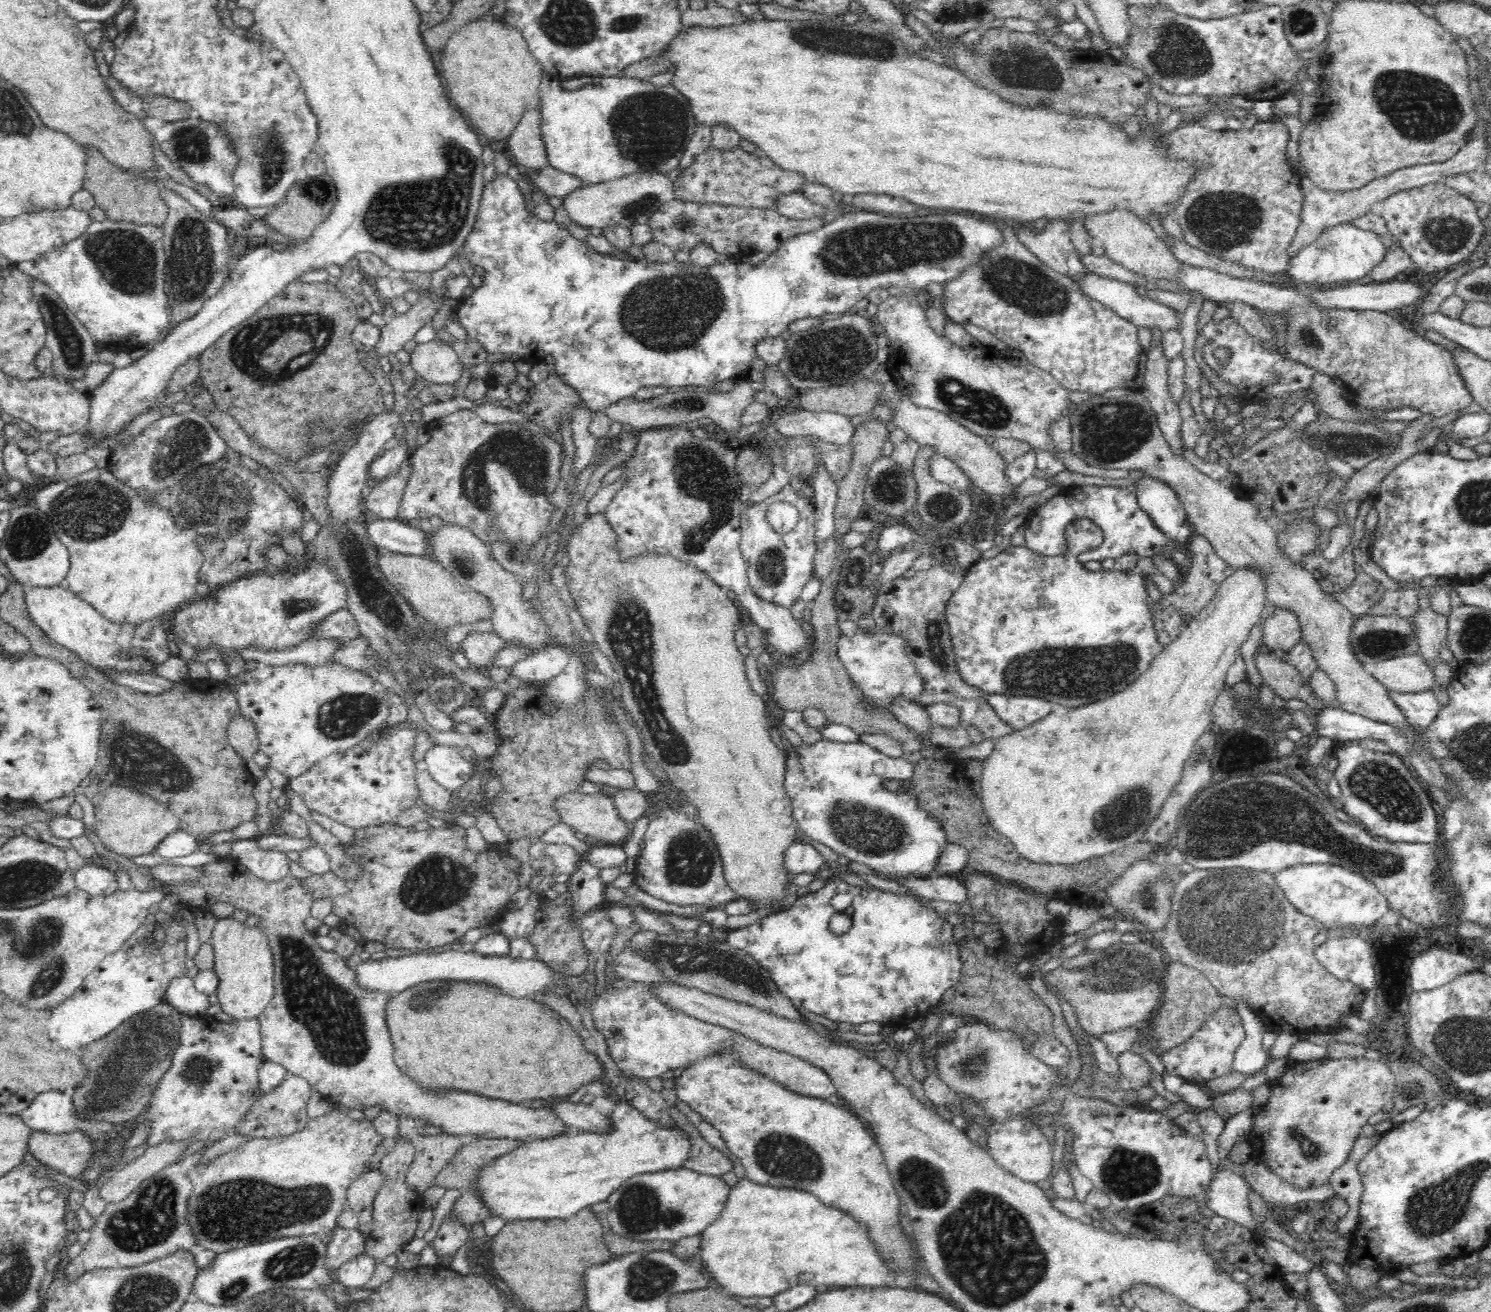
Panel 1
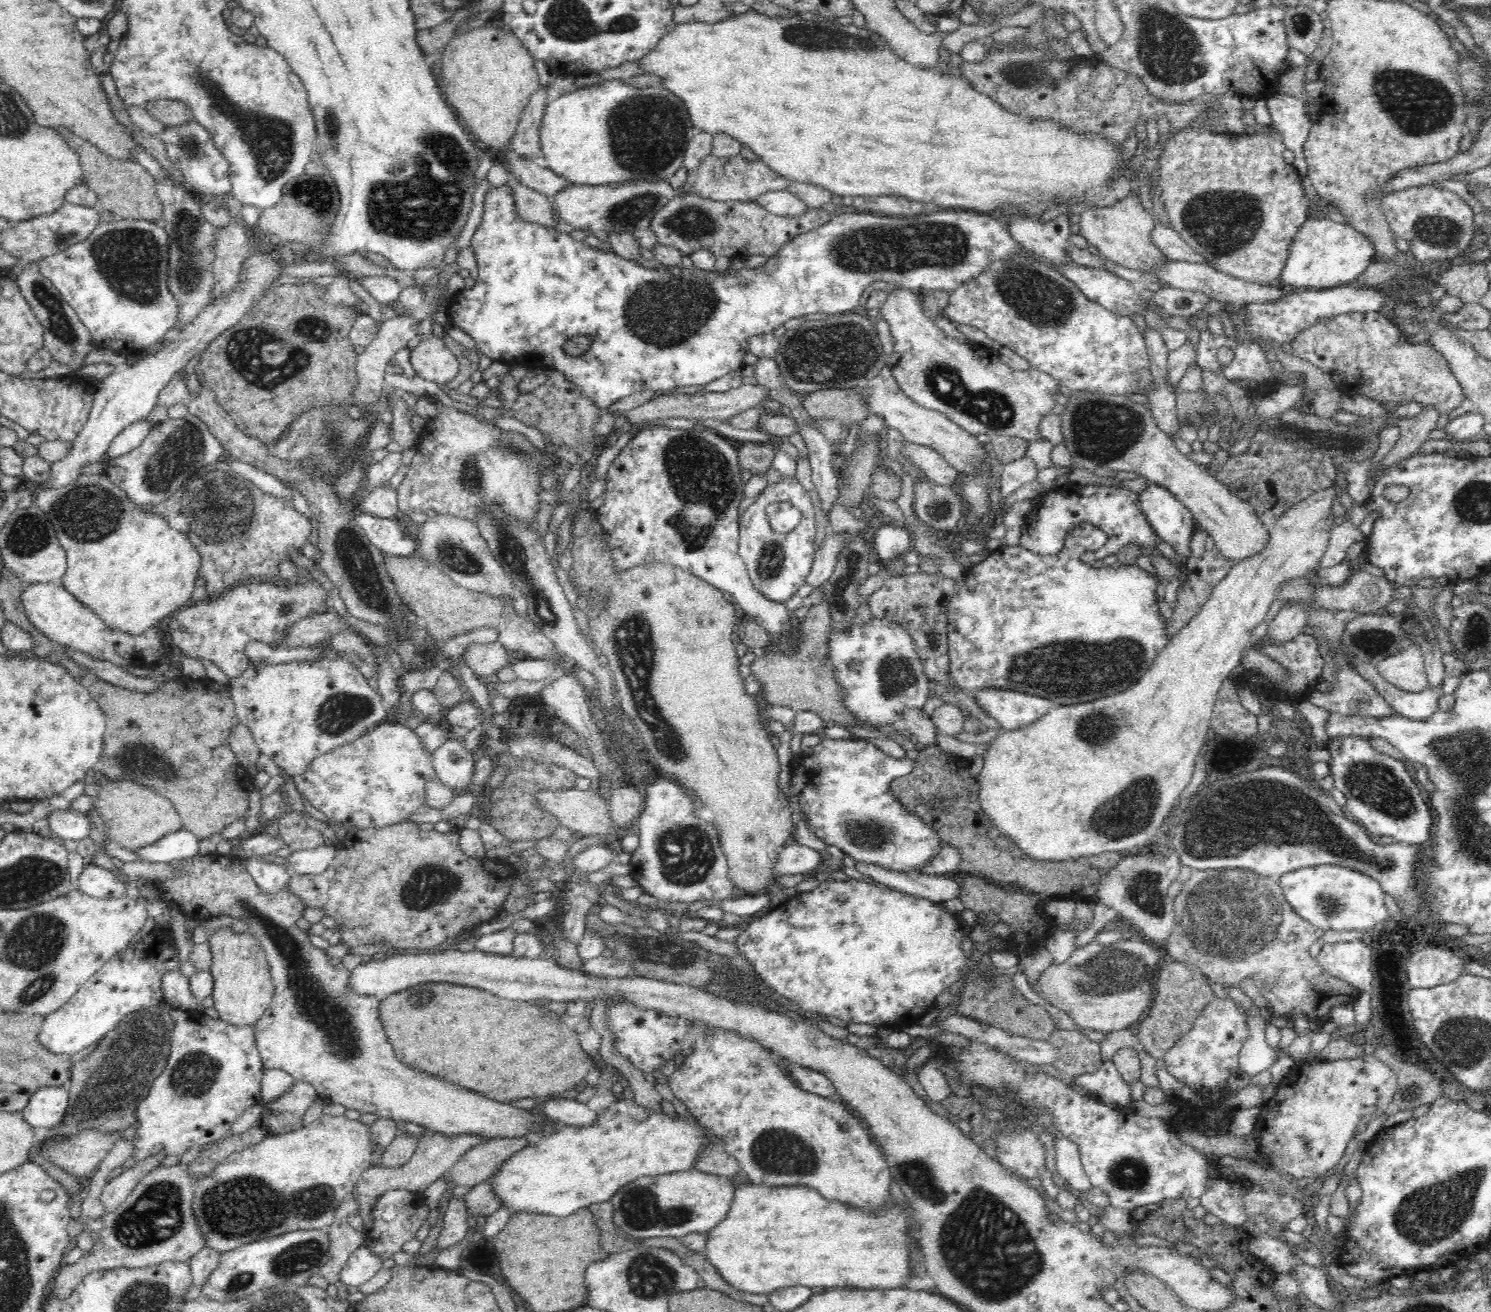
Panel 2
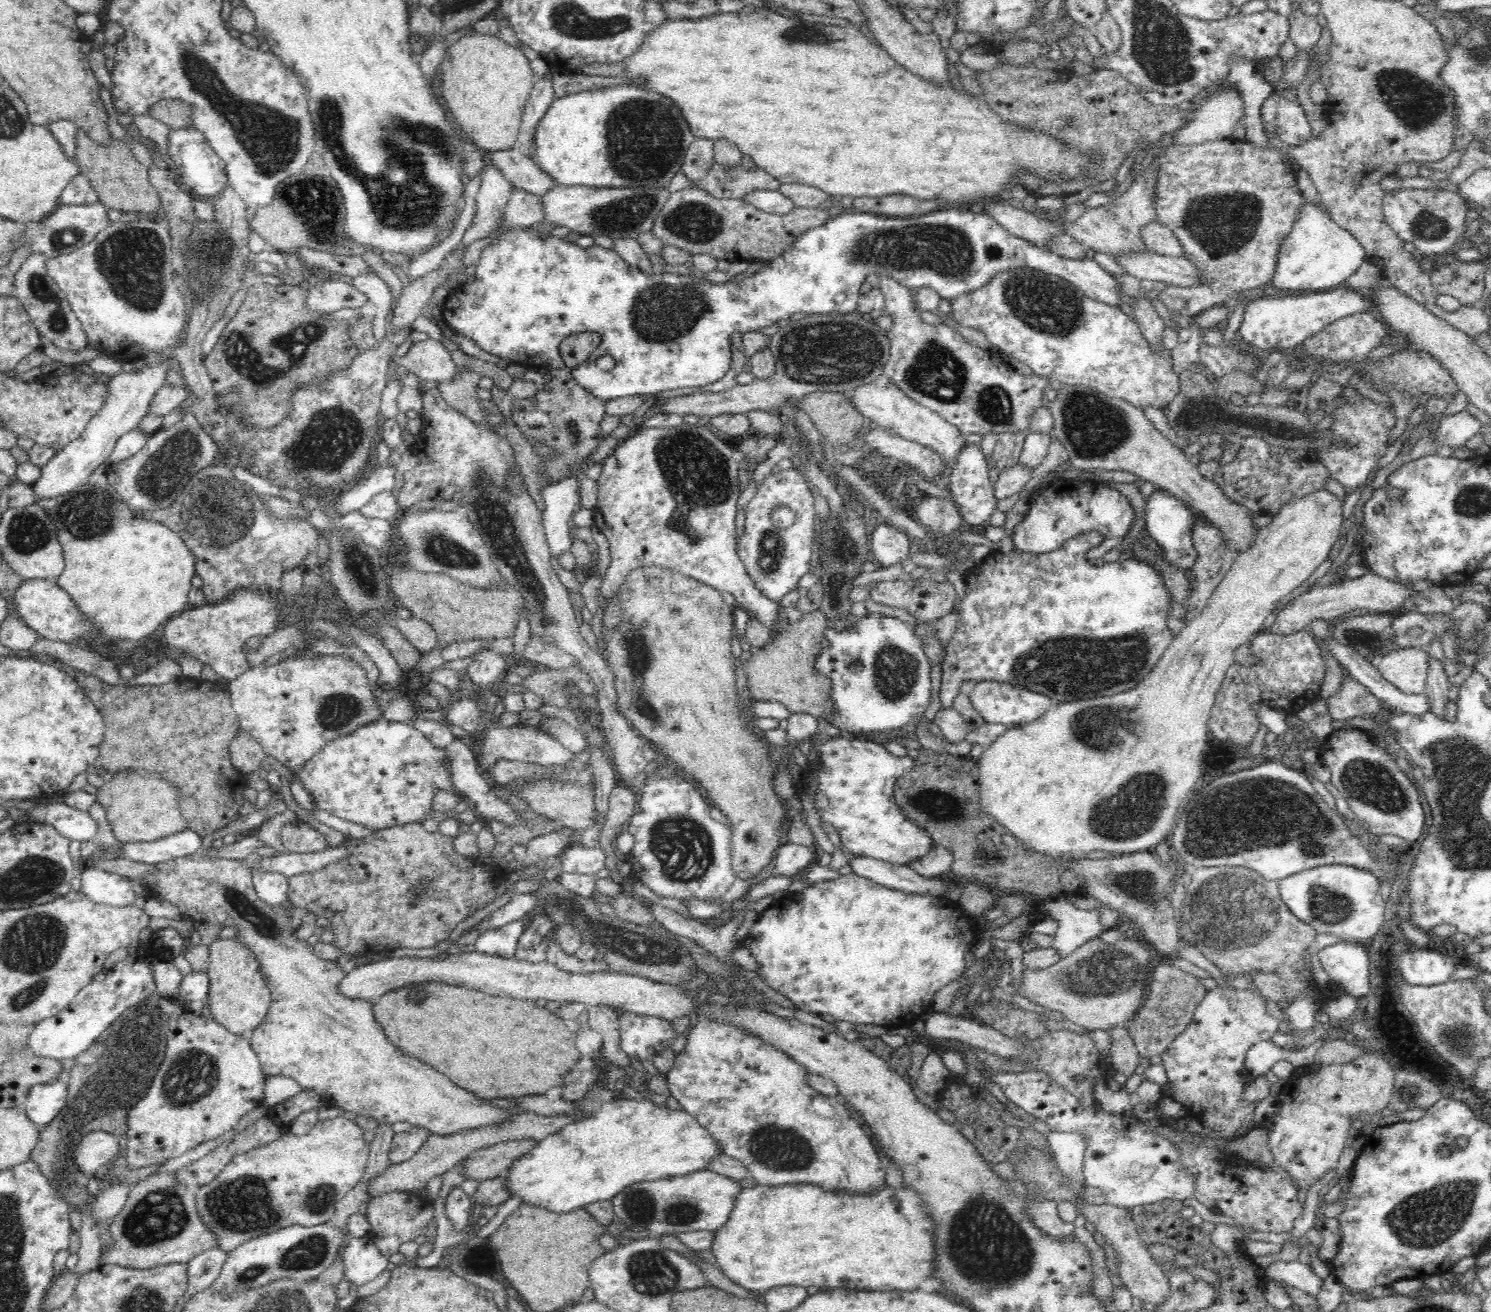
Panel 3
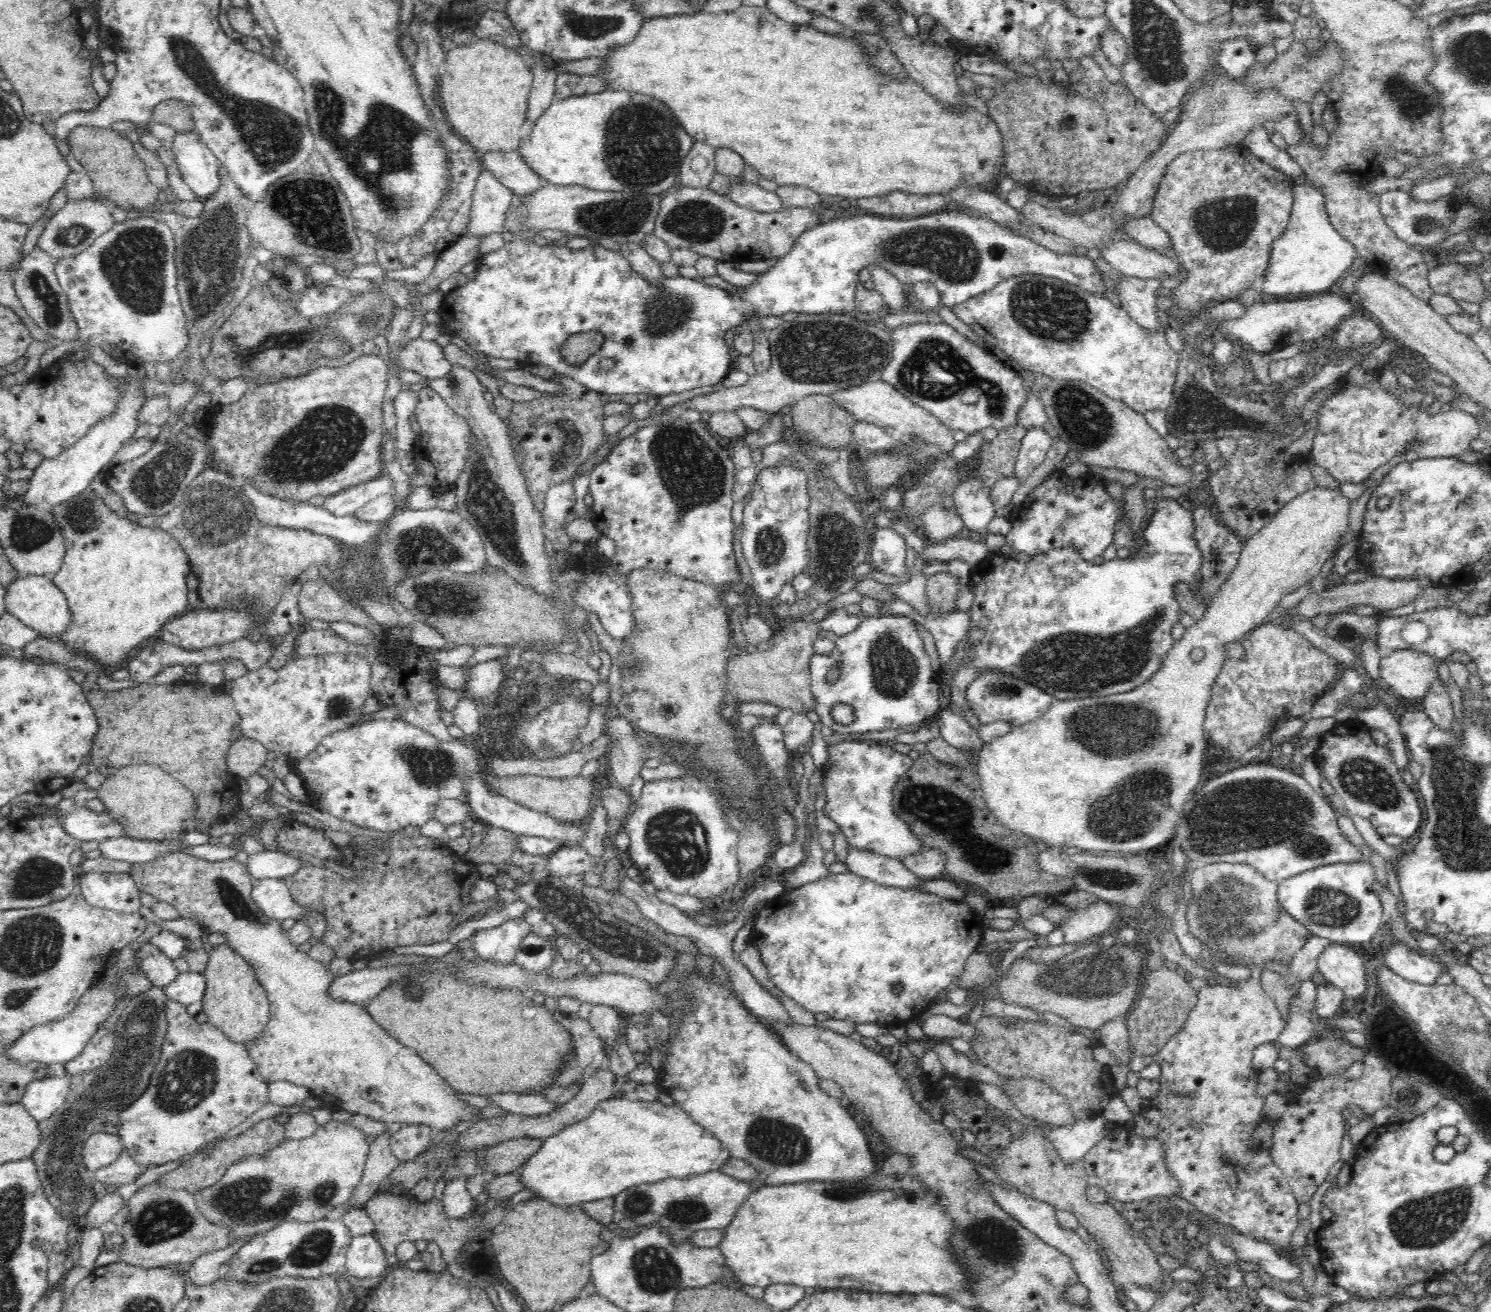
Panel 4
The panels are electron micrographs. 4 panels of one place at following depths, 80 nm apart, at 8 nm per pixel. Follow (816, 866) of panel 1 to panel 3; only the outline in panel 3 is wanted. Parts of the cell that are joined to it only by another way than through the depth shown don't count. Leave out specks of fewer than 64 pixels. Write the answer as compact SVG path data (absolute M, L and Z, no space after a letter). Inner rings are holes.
M786 842L777 851L770 876L799 876L816 862L813 848Z

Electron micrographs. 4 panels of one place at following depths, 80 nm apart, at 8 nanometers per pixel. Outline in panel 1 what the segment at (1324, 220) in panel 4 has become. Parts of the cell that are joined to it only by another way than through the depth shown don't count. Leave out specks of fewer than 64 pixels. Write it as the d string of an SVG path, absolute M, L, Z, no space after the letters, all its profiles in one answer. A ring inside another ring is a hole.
M1340 224L1334 228L1327 228L1314 244L1300 250L1292 260L1289 260L1285 274L1296 282L1318 285L1339 285L1356 280L1366 280L1367 275L1376 266L1380 266L1388 254L1387 241L1387 237L1351 224Z

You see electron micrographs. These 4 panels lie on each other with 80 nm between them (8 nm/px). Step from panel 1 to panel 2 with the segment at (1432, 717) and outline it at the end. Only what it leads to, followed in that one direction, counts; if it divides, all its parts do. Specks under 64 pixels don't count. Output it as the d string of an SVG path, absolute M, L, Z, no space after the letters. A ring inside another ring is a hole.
M1346 652L1346 655L1348 655L1354 667L1360 671L1360 675L1376 685L1376 689L1383 694L1384 699L1394 707L1396 714L1410 720L1421 720L1422 722L1428 720L1439 709L1440 698L1445 695L1453 695L1462 678L1462 675L1447 675L1439 687L1432 688L1429 686L1423 692L1410 693L1385 682L1377 674L1376 666L1371 663L1362 662L1351 653Z

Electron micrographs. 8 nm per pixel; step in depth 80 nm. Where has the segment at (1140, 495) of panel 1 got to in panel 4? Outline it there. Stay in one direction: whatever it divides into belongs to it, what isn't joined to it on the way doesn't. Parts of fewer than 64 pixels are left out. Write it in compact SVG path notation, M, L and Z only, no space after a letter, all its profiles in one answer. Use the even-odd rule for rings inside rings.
M1158 498L1153 500L1152 507L1154 514L1143 532L1148 546L1142 548L1142 556L1094 563L1082 558L1079 544L1066 544L1064 548L1032 555L1030 560L1014 560L1002 553L990 554L973 568L968 586L974 594L967 611L969 623L947 666L951 675L945 683L940 682L941 708L950 706L952 682L962 666L970 666L978 674L991 670L1026 680L1060 701L1130 692L1148 680L1160 668L1175 641L1172 627L1178 623L1182 610L1174 598L1173 584L1186 581L1195 589L1202 566L1202 552L1195 541L1192 506L1185 501L1179 504L1176 499ZM972 630L982 630L984 636L972 642Z

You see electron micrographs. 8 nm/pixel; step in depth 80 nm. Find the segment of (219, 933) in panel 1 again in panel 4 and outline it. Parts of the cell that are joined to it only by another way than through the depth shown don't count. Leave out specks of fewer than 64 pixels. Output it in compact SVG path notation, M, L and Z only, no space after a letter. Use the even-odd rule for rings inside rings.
M225 942L210 952L204 975L207 984L201 1011L206 1014L208 1022L223 1030L232 1040L246 1044L256 1040L268 1024L271 1004L264 985L256 977L255 969L230 943Z

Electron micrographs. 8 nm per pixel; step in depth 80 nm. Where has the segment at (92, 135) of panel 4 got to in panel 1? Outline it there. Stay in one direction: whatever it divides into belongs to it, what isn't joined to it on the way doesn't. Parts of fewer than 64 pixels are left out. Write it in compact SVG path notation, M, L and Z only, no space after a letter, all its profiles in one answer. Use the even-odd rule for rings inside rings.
M87 147L87 150L88 158L83 188L92 194L96 207L104 211L106 218L138 225L162 226L165 224L169 208L160 196L160 188L156 186L156 183L148 183L147 179L133 176L110 164L109 160L95 148Z

